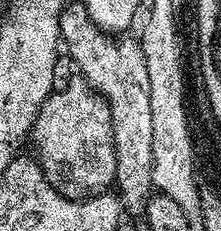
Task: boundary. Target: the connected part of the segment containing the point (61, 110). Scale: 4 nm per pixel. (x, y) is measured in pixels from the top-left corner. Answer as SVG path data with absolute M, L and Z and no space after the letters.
M74 82L67 86L67 90L62 92L52 91L49 97L43 102L43 106L37 112L37 123L33 125L33 131L31 133L31 144L37 147L35 151L35 159L40 164L43 174L47 178L47 182L56 192L63 193L64 196L68 196L70 200L79 200L82 198L88 198L94 194L101 194L106 191L105 188L108 184L112 185L117 179L117 151L113 145L113 125L109 119L109 106L105 103L102 97L98 96L88 84L84 82Z

